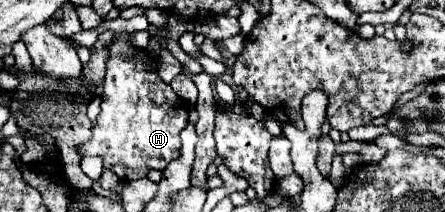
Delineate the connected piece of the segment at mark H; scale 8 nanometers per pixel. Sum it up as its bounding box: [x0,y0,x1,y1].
[76,33,190,181]

